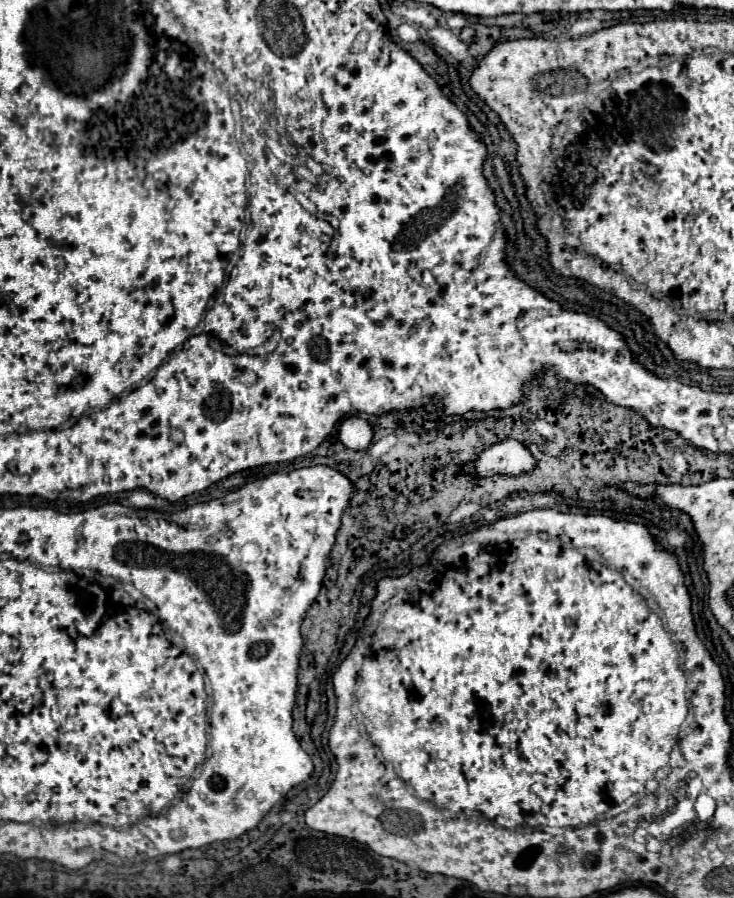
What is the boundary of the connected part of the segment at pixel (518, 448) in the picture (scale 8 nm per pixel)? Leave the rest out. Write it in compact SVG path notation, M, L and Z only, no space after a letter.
M506 440L490 446L482 452L480 460L474 464L466 464L464 472L476 472L478 476L492 476L492 474L522 474L530 472L536 466L536 460L528 452L522 442Z

